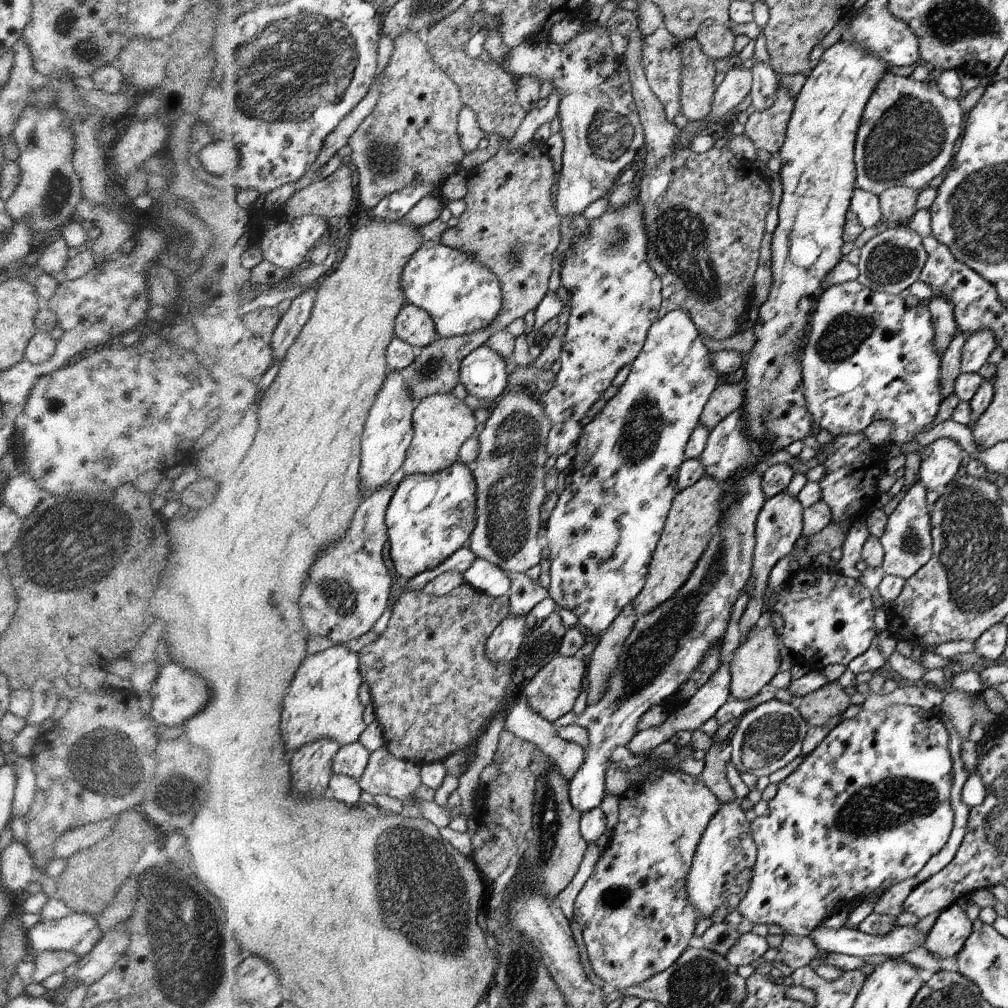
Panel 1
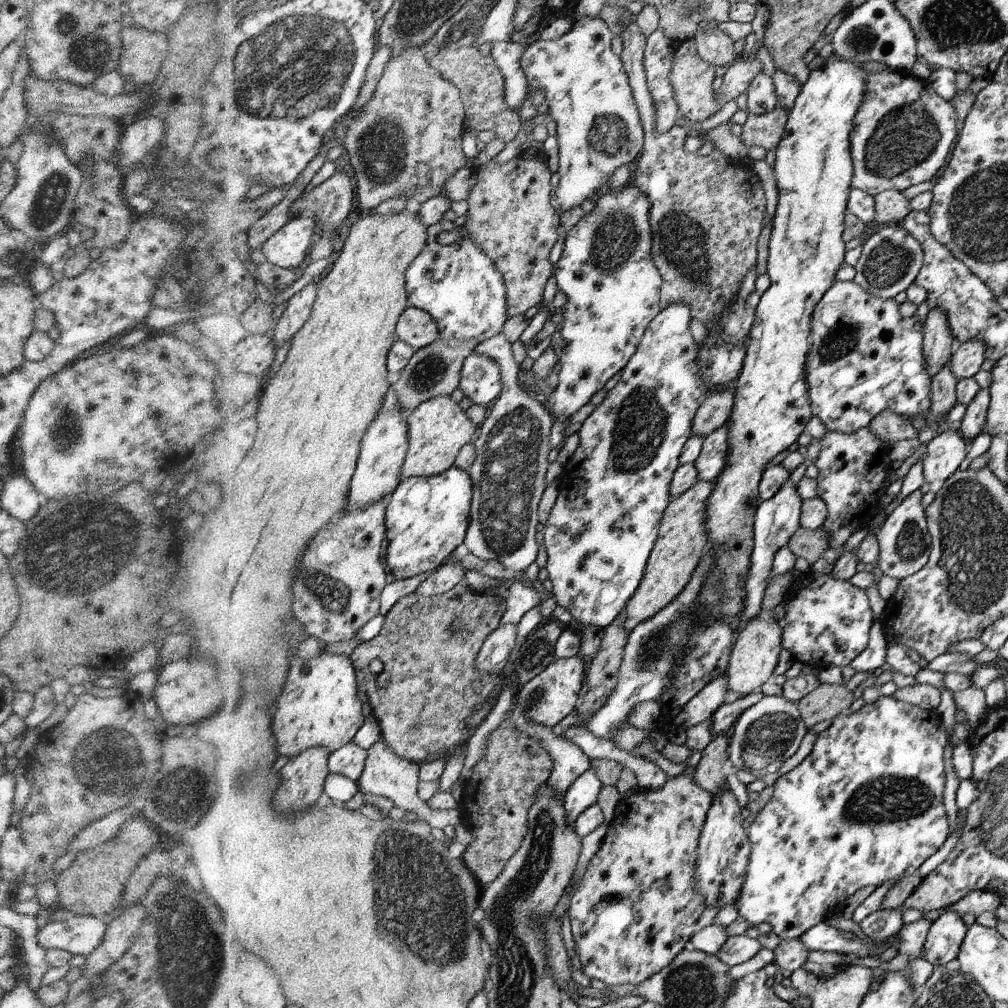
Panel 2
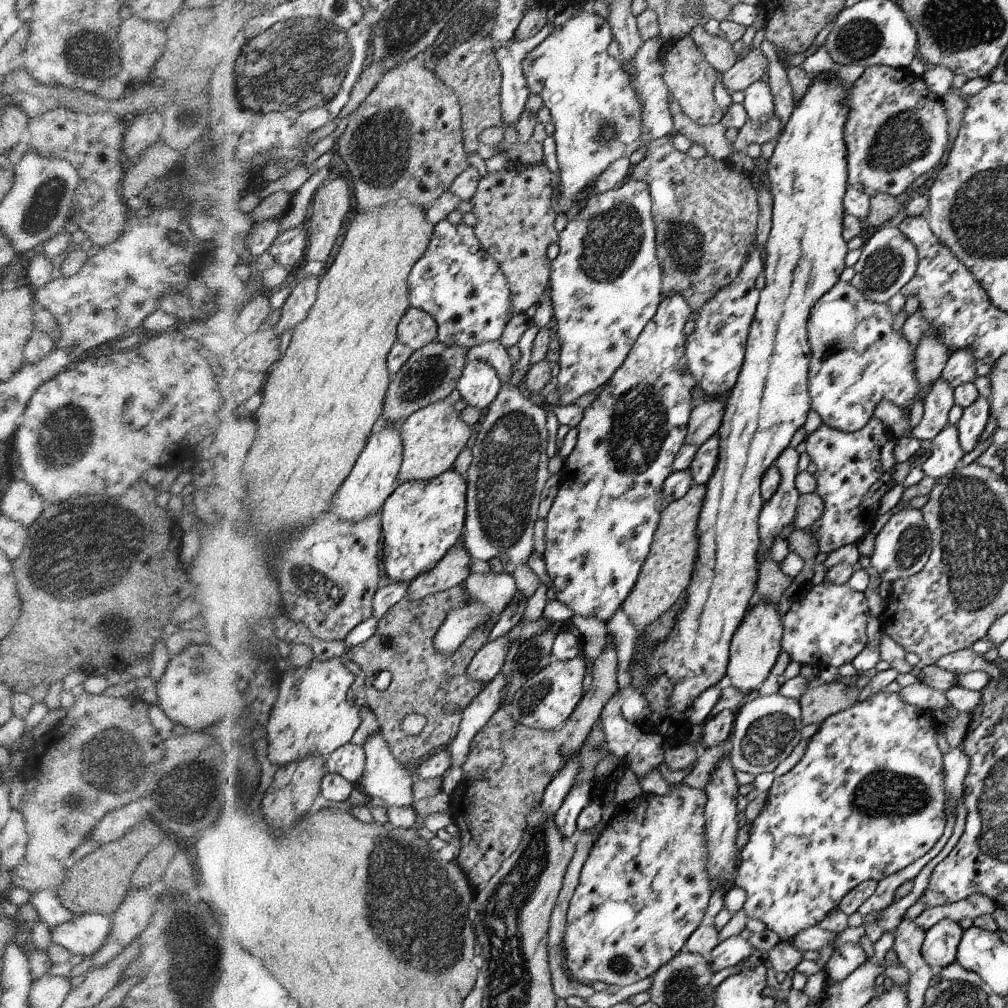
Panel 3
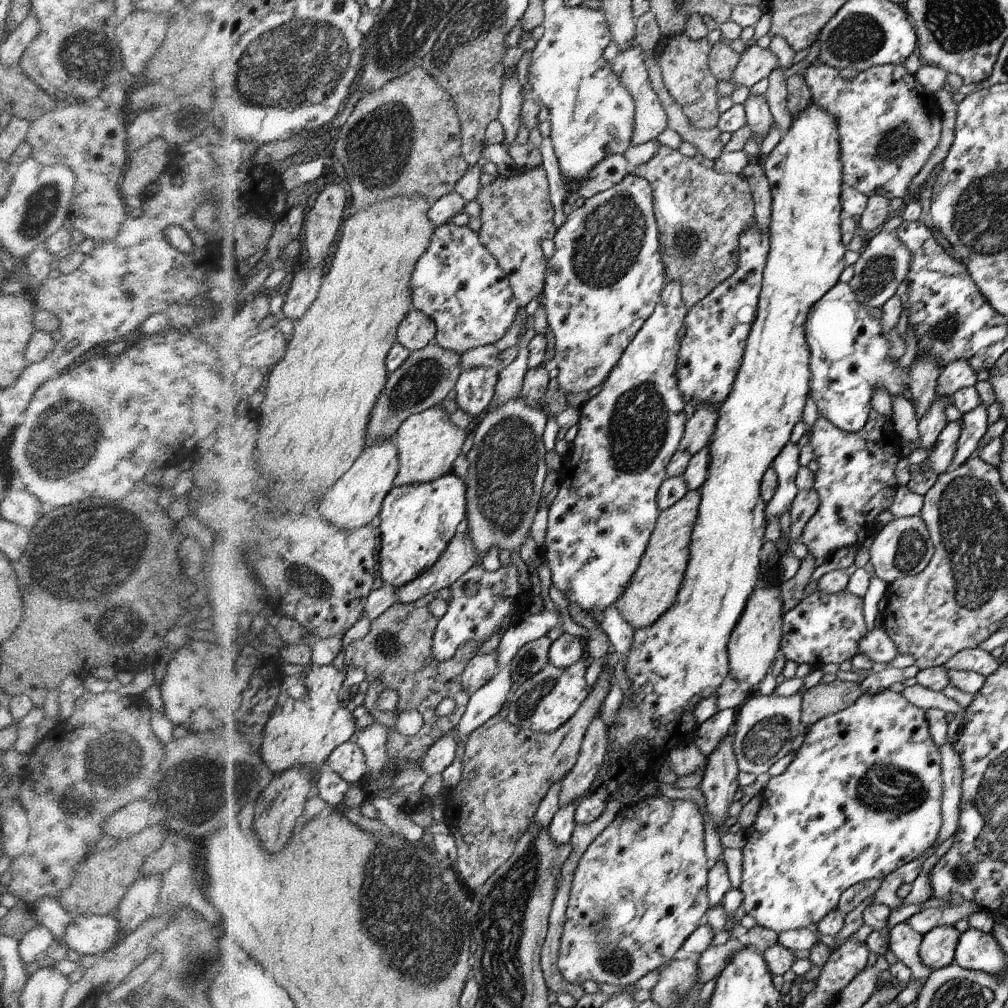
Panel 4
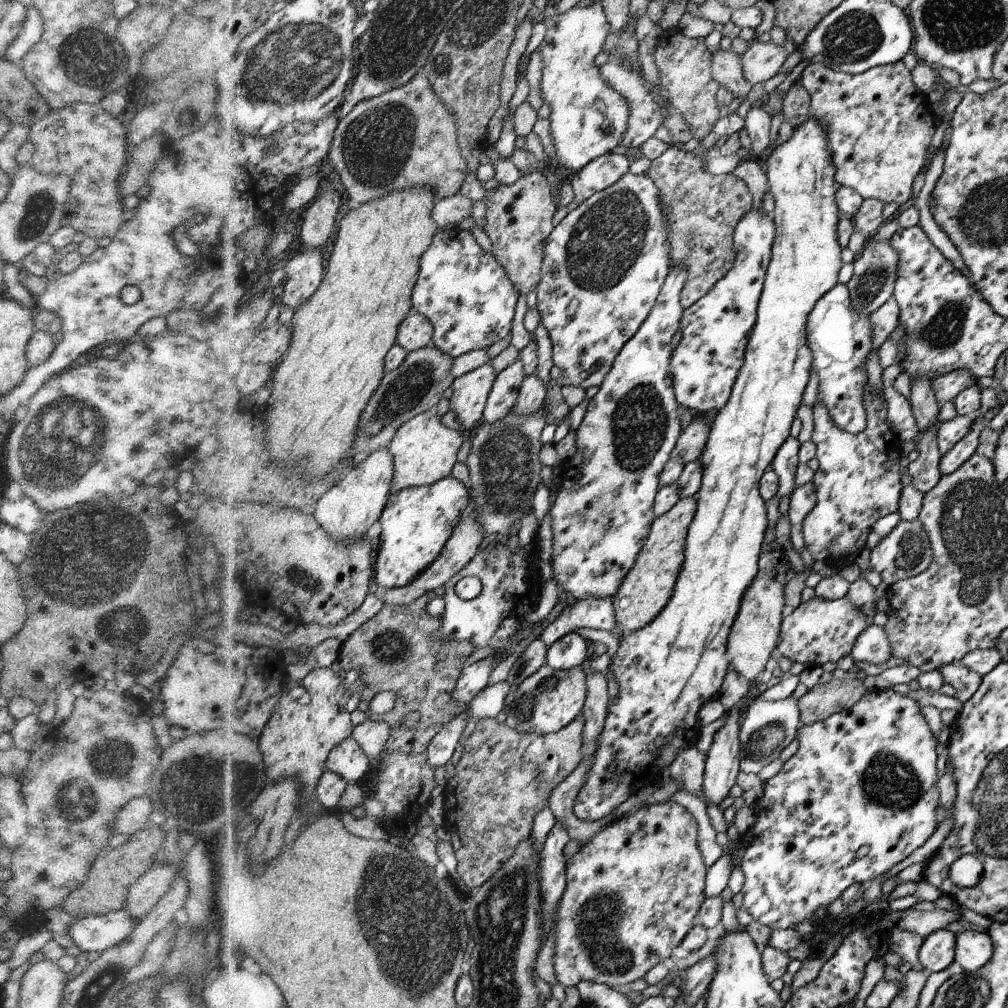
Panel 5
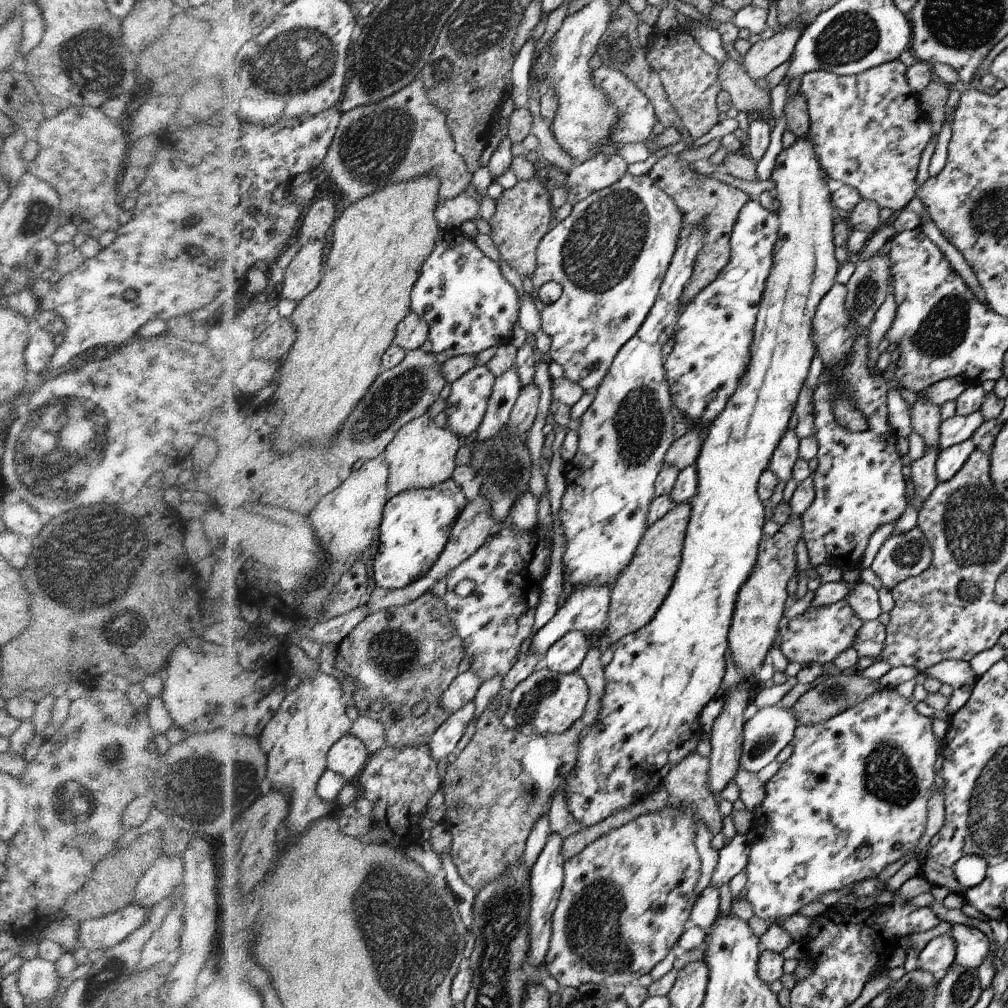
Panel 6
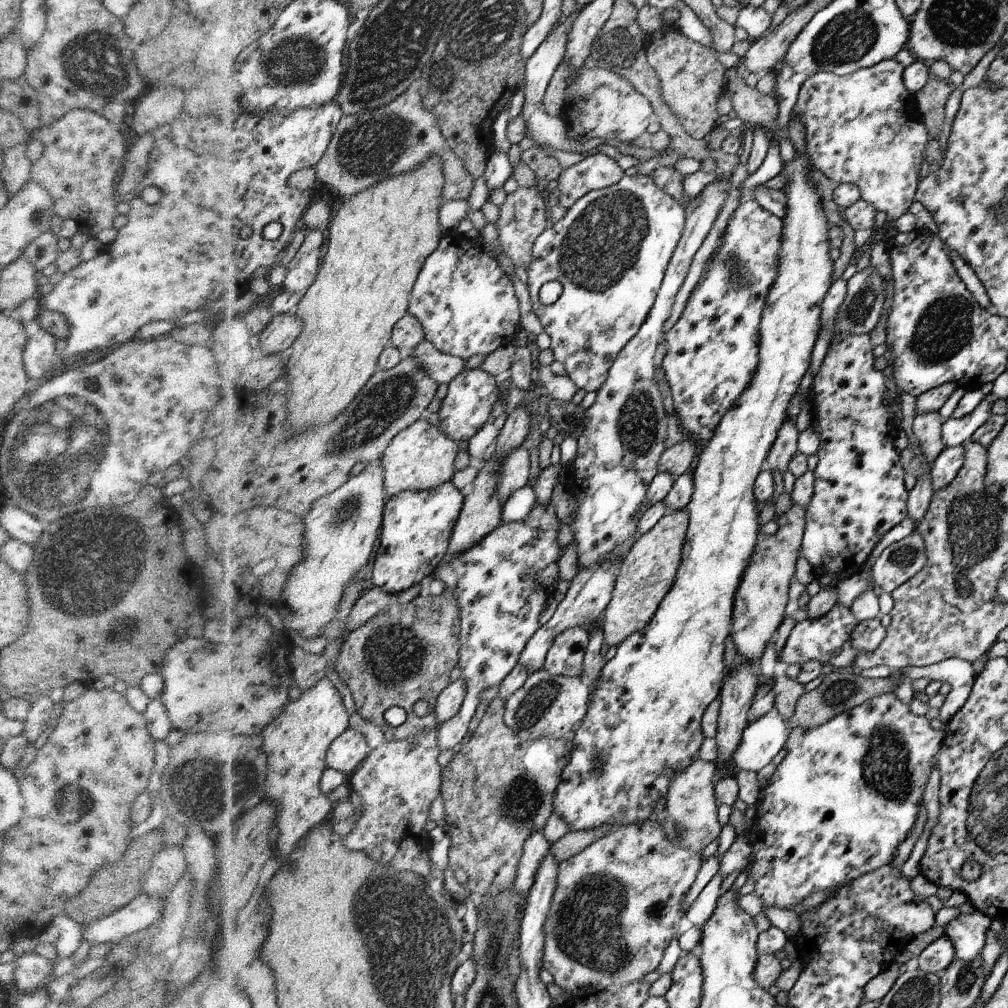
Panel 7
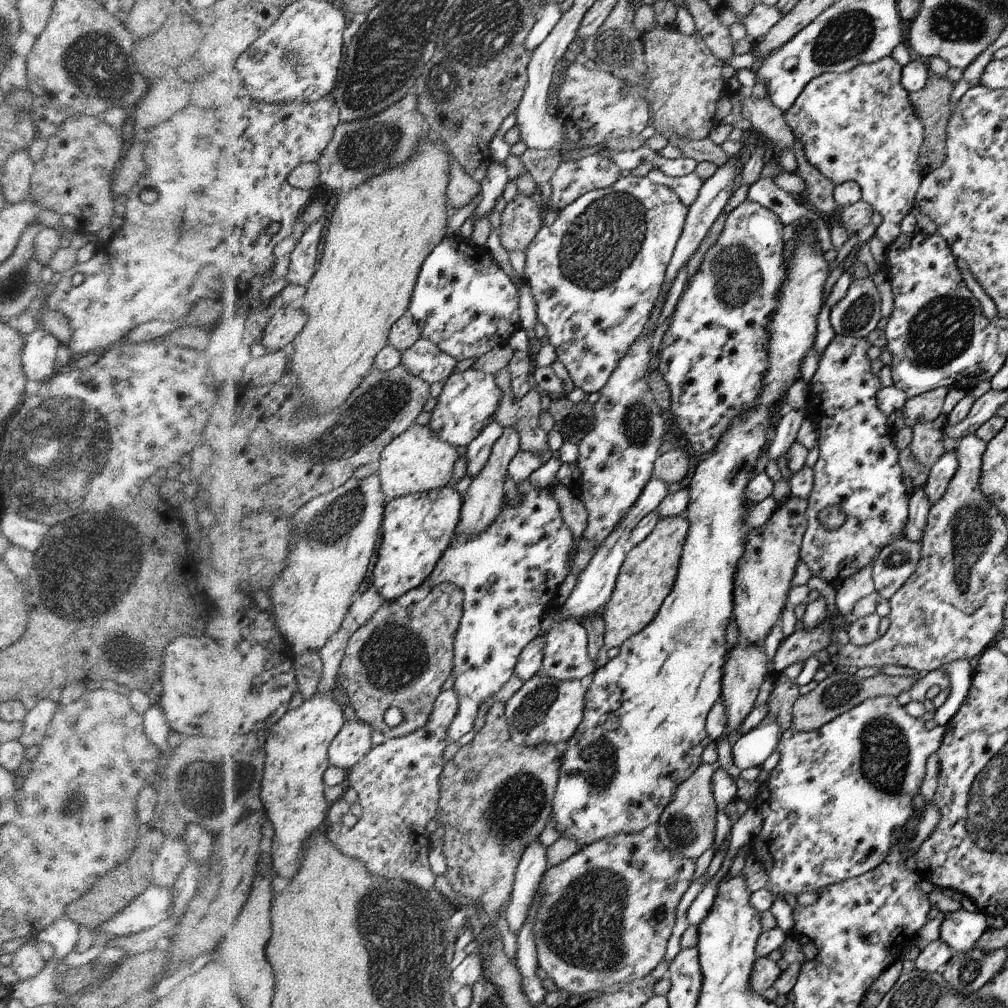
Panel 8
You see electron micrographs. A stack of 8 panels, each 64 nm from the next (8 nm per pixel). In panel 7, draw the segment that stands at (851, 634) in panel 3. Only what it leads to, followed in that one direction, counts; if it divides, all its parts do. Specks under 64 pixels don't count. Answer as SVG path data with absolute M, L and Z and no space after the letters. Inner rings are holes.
M837 602L828 614L825 614L820 620L806 620L797 622L790 632L786 643L778 657L778 662L784 662L784 664L804 664L808 660L819 660L821 663L826 662L832 656L838 654L838 652L844 646L846 640L851 640L852 631L858 626L859 620L854 618L854 614L850 608L842 606L840 602Z

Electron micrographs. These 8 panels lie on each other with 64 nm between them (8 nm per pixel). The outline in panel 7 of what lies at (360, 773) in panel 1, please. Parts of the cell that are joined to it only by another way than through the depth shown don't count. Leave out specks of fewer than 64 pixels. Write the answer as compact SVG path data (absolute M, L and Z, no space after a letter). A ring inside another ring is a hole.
M350 727L332 744L329 751L329 768L338 769L352 776L363 766L363 762L372 751L366 734Z

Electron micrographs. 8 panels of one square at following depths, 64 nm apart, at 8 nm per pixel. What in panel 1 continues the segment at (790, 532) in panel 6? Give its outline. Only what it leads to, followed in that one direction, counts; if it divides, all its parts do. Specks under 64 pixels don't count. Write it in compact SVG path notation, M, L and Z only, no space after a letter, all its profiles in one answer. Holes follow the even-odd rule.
M772 624L754 626L748 634L744 634L742 644L737 646L730 660L730 692L738 700L750 700L757 696L764 686L778 674L780 670L780 650L778 636Z

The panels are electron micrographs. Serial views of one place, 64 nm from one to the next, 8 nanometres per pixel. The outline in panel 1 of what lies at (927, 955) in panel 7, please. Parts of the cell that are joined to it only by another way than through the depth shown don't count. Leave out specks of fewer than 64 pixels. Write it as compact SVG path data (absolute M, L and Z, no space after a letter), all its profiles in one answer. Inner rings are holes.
M952 904L946 911L939 913L925 936L923 946L938 960L956 957L972 932L972 924L965 908Z

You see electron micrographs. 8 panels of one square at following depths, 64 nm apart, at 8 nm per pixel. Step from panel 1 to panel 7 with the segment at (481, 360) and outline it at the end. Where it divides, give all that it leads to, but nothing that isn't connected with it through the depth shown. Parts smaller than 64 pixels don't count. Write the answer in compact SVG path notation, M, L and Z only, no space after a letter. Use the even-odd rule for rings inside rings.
M480 367L462 372L454 382L450 383L448 396L439 410L440 427L452 440L467 446L476 434L491 418L495 404L499 402L499 379L485 372Z

